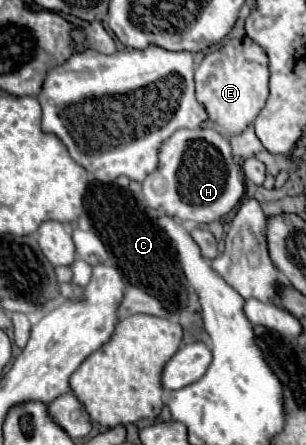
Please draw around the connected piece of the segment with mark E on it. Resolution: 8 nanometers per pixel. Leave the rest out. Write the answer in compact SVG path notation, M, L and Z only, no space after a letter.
M231 39L221 49L209 53L195 69L197 99L205 105L209 119L225 129L227 135L241 133L255 121L269 95L269 57L253 39Z

